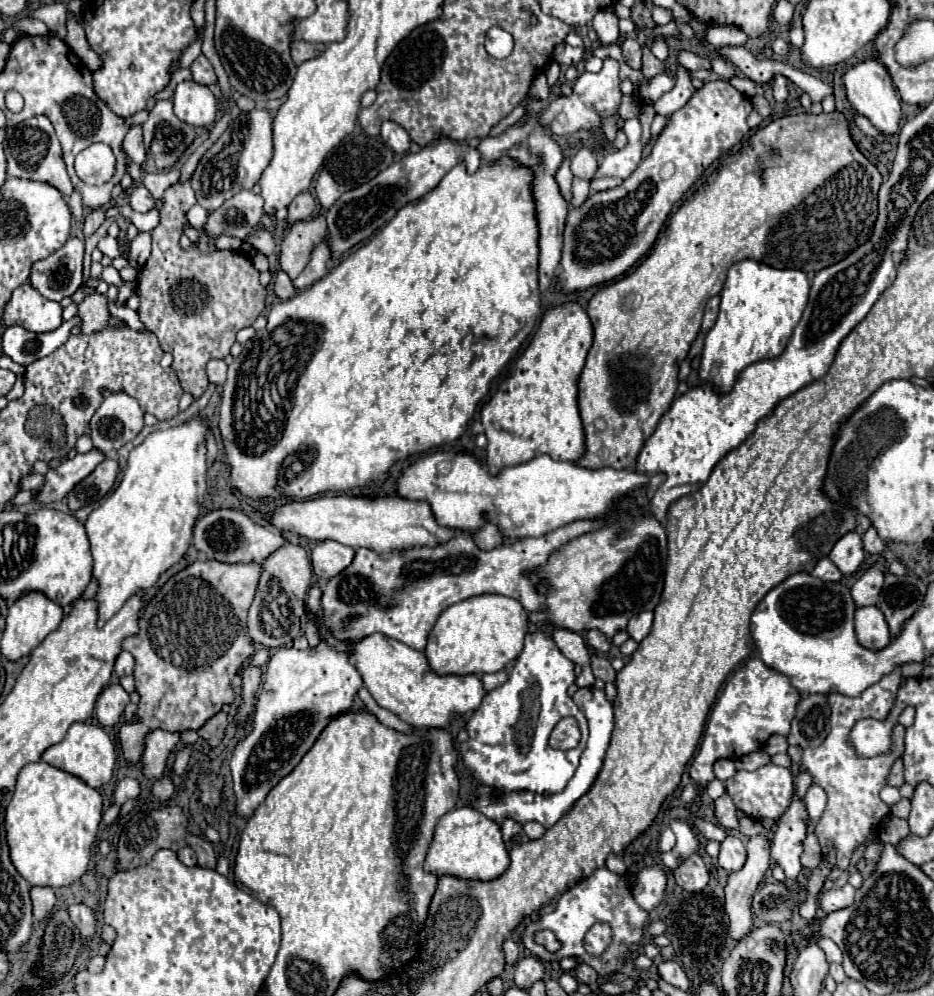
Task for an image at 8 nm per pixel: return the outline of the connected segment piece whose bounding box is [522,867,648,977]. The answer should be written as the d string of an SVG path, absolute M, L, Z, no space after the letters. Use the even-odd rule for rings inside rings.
M608 867L596 869L590 877L582 879L578 885L574 885L572 889L568 889L560 897L560 901L558 901L558 905L556 905L556 909L552 913L542 915L538 923L526 925L524 937L522 937L524 947L536 959L540 959L542 963L544 961L562 961L564 957L580 957L580 959L584 959L584 963L588 963L590 967L594 967L602 977L608 977L608 975L620 971L624 967L626 953L636 953L642 947L644 929L646 929L646 923L648 923L648 911L644 911L634 901L634 895L632 895L630 887L632 885L630 885L628 873L618 875L618 873L612 873ZM598 921L604 921L604 923L608 923L612 927L614 941L612 941L612 945L608 947L608 951L602 957L592 957L584 949L584 935ZM540 929L552 929L556 933L556 937L560 937L560 941L562 941L560 953L546 953L544 947L540 947L540 945L536 945L532 941L532 935L536 931L540 931Z

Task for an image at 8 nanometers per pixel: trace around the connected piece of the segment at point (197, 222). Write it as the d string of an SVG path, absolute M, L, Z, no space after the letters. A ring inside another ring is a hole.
M194 205L186 215L188 215L188 223L190 223L192 227L196 227L198 231L202 231L204 223L208 221L208 211L206 211L204 207L200 207L200 205Z

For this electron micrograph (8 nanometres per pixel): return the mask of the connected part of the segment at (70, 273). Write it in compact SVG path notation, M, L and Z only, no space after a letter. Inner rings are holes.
M70 237L64 247L32 263L30 285L46 299L60 303L82 287L84 241Z

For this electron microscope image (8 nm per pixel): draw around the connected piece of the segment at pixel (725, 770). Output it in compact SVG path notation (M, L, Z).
M718 759L718 761L714 763L714 775L716 775L716 779L726 781L726 779L730 779L734 773L736 773L734 761L730 761L730 759Z

